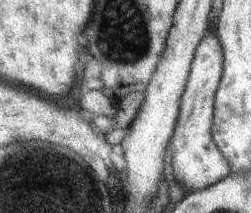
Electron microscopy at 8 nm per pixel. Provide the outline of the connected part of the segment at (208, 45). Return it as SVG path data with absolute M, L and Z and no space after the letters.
M209 33L197 48L191 75L187 82L187 91L181 100L179 122L170 142L173 175L184 192L191 193L206 190L232 173L228 157L216 146L212 136L214 126L216 94L224 76L224 47L217 33Z

